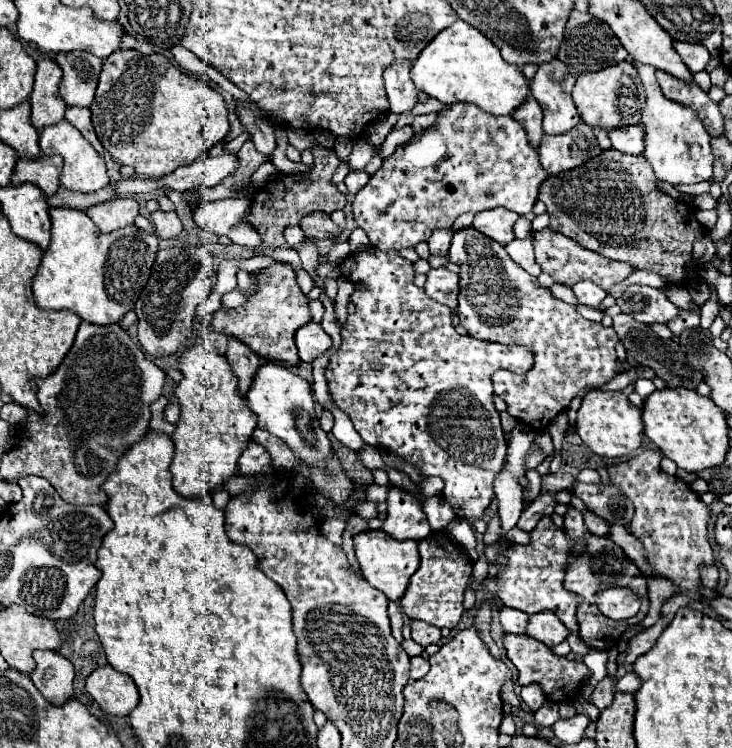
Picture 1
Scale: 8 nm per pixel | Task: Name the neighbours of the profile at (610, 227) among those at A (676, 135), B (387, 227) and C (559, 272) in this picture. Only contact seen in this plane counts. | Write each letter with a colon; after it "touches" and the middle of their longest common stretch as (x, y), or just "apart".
A: touches (650, 165)
B: touches (540, 186)
C: touches (591, 250)

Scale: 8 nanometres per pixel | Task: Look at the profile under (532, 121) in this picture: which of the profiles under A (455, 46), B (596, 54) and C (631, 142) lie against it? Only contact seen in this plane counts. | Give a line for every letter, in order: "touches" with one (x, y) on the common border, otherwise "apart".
A: touches (521, 105)
B: apart
C: apart

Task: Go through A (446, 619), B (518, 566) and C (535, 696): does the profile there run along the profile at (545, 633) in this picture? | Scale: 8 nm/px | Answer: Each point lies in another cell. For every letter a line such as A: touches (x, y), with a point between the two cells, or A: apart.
A: apart
B: touches (555, 614)
C: apart

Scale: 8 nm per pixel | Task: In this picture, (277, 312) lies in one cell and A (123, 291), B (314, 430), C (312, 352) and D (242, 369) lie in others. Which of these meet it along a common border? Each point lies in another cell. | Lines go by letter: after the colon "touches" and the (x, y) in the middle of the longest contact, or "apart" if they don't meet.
A: apart
B: touches (278, 362)
C: touches (294, 340)
D: touches (247, 346)

